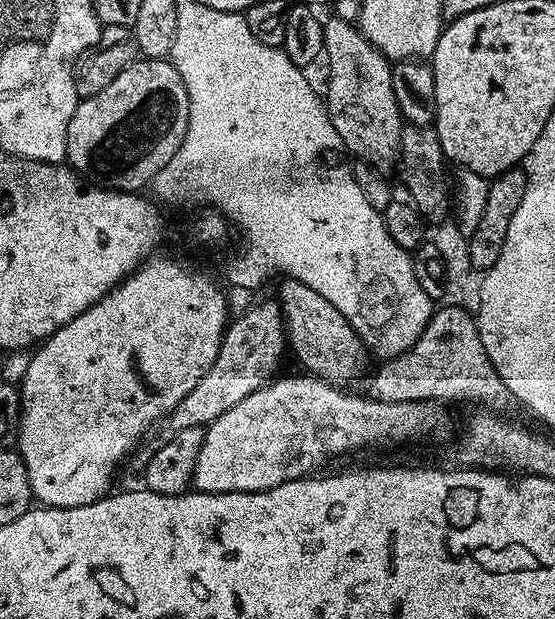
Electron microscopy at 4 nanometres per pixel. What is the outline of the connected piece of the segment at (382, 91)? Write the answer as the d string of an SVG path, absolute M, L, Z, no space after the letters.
M331 16L324 21L323 28L325 36L323 58L324 61L329 61L329 87L323 90L323 101L329 112L331 124L335 124L335 132L339 132L339 140L354 159L367 162L376 170L389 172L392 166L394 169L399 158L403 129L399 104L395 100L393 67L390 59L377 50L352 23Z

